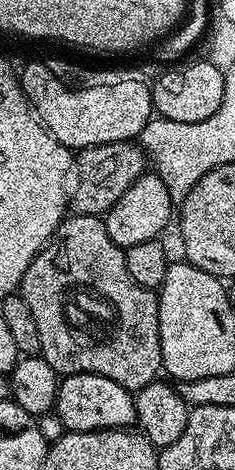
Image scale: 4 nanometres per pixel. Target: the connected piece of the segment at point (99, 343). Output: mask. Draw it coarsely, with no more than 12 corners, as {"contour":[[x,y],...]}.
{"contour":[[68,215],[17,289],[60,376],[137,393],[159,297],[97,216]]}

